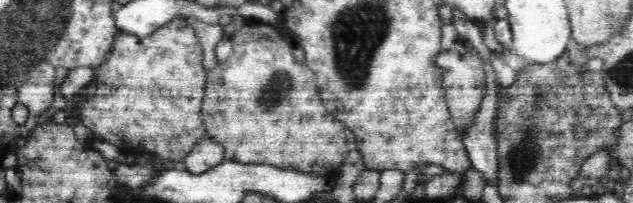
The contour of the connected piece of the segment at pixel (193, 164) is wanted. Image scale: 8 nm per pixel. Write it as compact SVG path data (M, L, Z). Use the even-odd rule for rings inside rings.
M206 136L194 145L180 164L185 164L185 170L188 172L202 174L224 160L224 147Z

